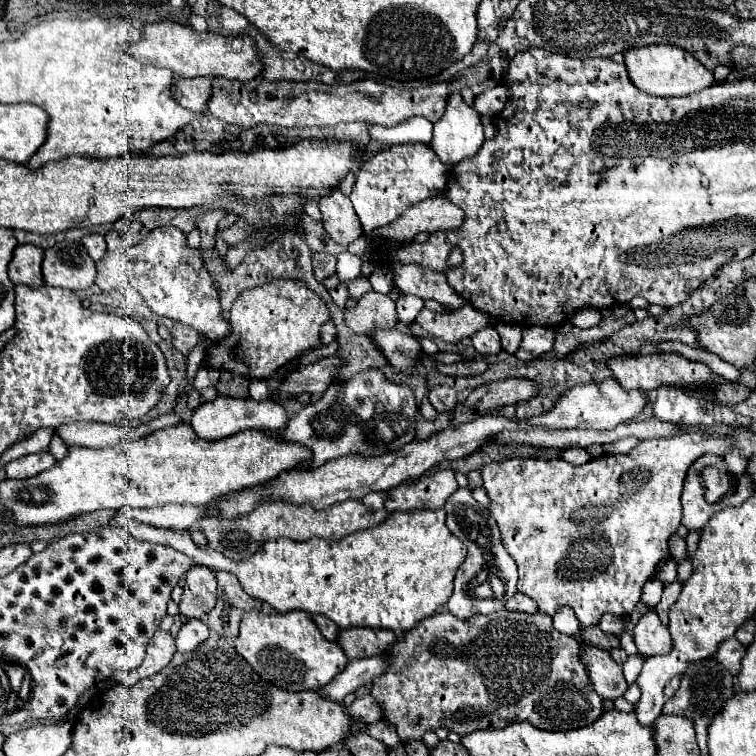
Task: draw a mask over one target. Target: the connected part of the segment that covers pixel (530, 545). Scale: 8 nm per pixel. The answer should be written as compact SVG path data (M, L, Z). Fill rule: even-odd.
M693 431L693 433L677 433L677 435L667 437L667 439L647 439L647 441L641 441L635 449L631 449L625 455L621 455L621 453L619 455L601 455L601 457L595 457L589 463L579 465L579 467L569 465L563 459L541 461L541 459L533 459L533 457L529 457L529 459L519 459L517 457L517 459L493 461L493 463L485 465L481 469L481 475L483 475L483 487L491 497L489 513L495 517L495 521L501 529L505 549L517 561L517 567L519 567L517 589L521 593L529 595L531 599L535 599L539 603L539 611L545 613L545 615L553 615L559 605L569 605L575 611L575 615L577 615L577 619L581 621L583 627L597 625L597 621L605 613L611 613L611 615L617 615L617 617L623 617L623 615L631 613L635 609L635 605L639 603L639 599L641 599L641 589L643 589L645 581L655 575L659 561L665 559L667 553L669 553L669 547L667 547L669 537L673 533L677 533L677 527L681 525L681 489L683 489L687 469L691 467L691 463L695 459L699 459L705 453L717 453L717 455L729 453L735 445L735 441L737 441L735 437L705 437L705 433Z

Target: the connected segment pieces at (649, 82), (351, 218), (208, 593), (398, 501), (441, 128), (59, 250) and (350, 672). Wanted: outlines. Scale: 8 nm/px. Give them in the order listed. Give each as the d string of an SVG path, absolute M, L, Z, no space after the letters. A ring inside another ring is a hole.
M647 45L647 47L633 47L623 53L625 67L629 79L637 89L647 95L655 97L683 97L689 93L697 93L713 85L713 73L705 69L693 55L685 53L685 49L673 45Z
M339 189L319 201L319 211L323 215L323 227L335 243L349 245L363 235L363 227L349 197L345 197Z
M203 565L189 569L185 577L183 599L179 602L179 613L187 617L202 618L207 615L217 601L217 581L215 571Z
M437 471L429 477L421 477L419 481L401 483L391 489L385 509L439 509L457 489L459 485L455 481L455 471Z
M453 93L445 115L433 125L431 147L443 165L453 167L465 157L473 157L481 145L481 115L461 99L461 93Z
M61 241L45 251L43 277L45 285L65 287L71 291L89 289L95 283L95 261L83 243Z
M385 655L369 659L353 659L337 677L333 677L333 681L329 681L329 685L317 689L317 693L325 693L329 701L343 701L343 697L353 693L357 687L371 683L379 673L385 671L387 665L389 659Z

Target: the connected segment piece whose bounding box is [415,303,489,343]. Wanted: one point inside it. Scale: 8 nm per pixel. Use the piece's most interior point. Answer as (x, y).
(464, 322)

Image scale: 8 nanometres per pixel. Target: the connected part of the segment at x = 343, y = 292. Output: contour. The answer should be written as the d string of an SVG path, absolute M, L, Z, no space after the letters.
M341 283L339 287L335 287L335 289L331 289L329 291L329 295L331 295L331 299L333 299L333 303L337 305L337 307L345 307L345 301L347 301L347 297L349 297L349 293L347 293L347 287Z

